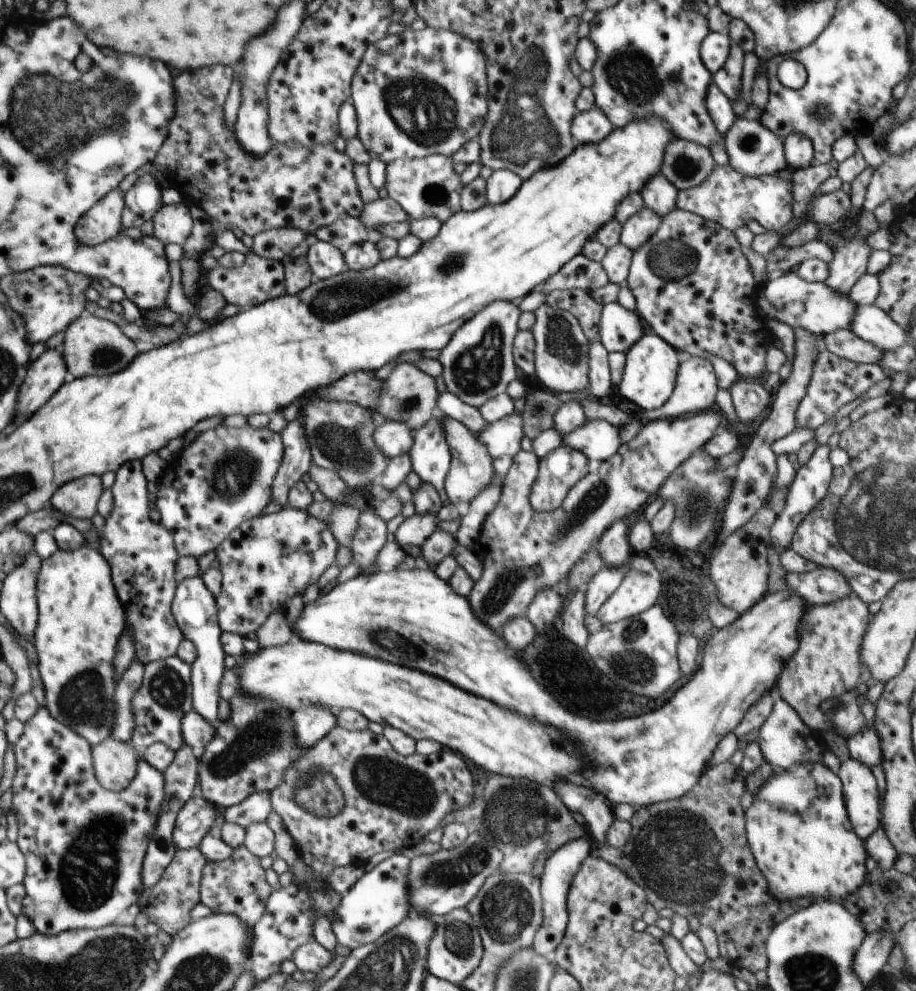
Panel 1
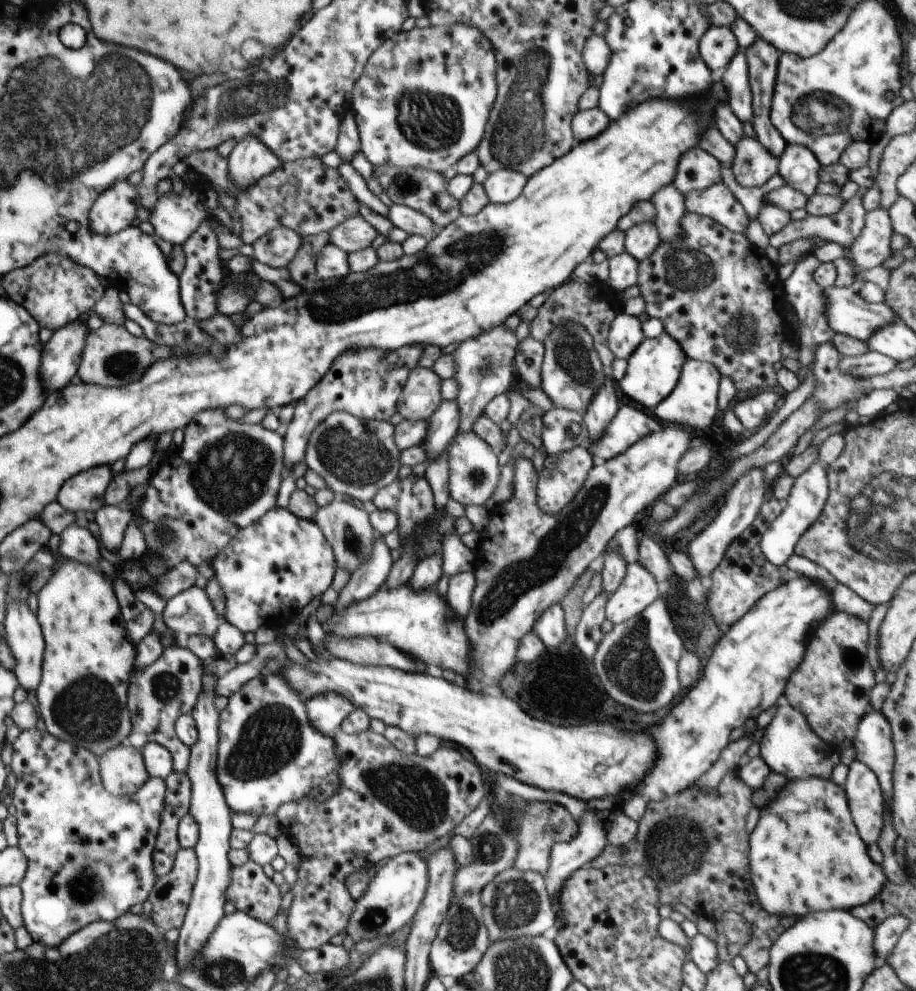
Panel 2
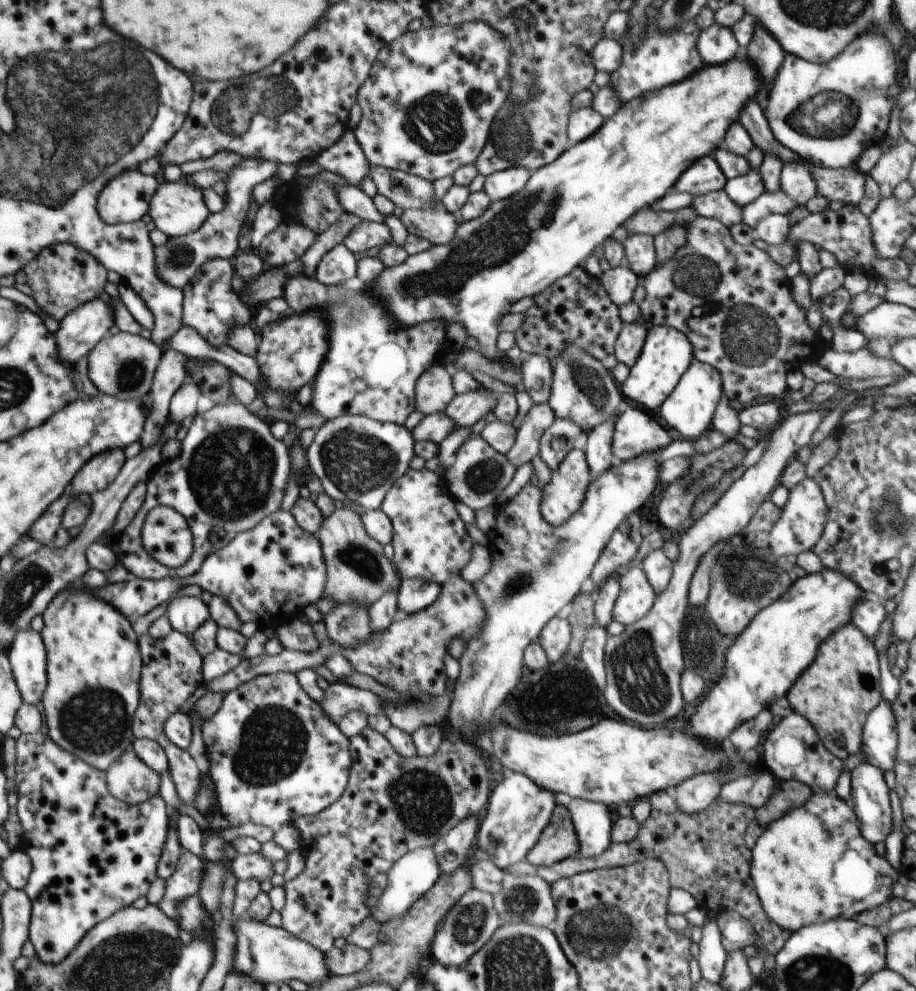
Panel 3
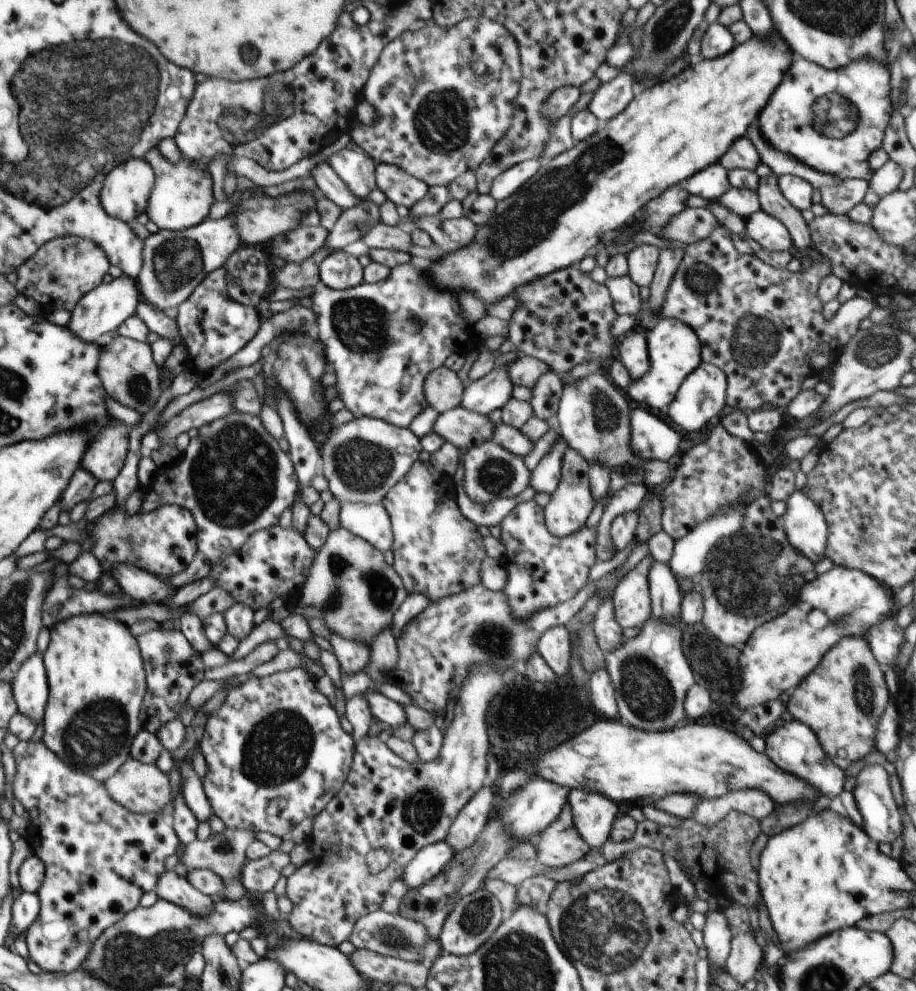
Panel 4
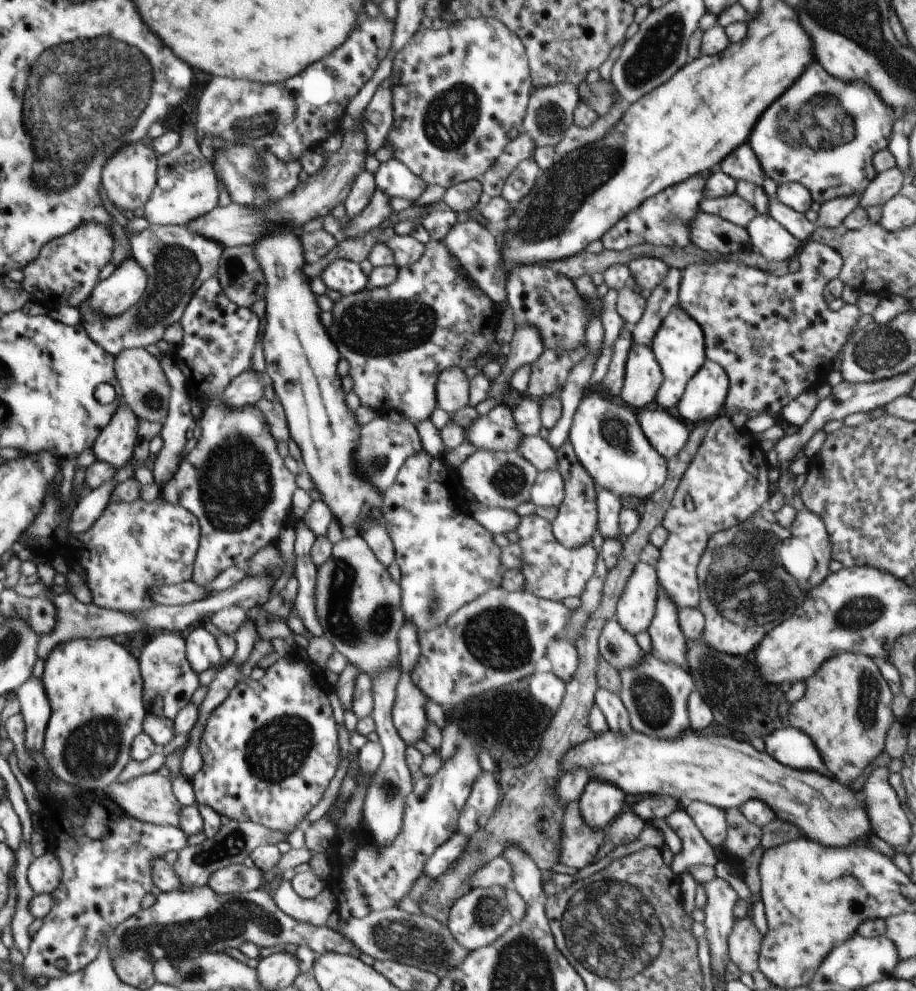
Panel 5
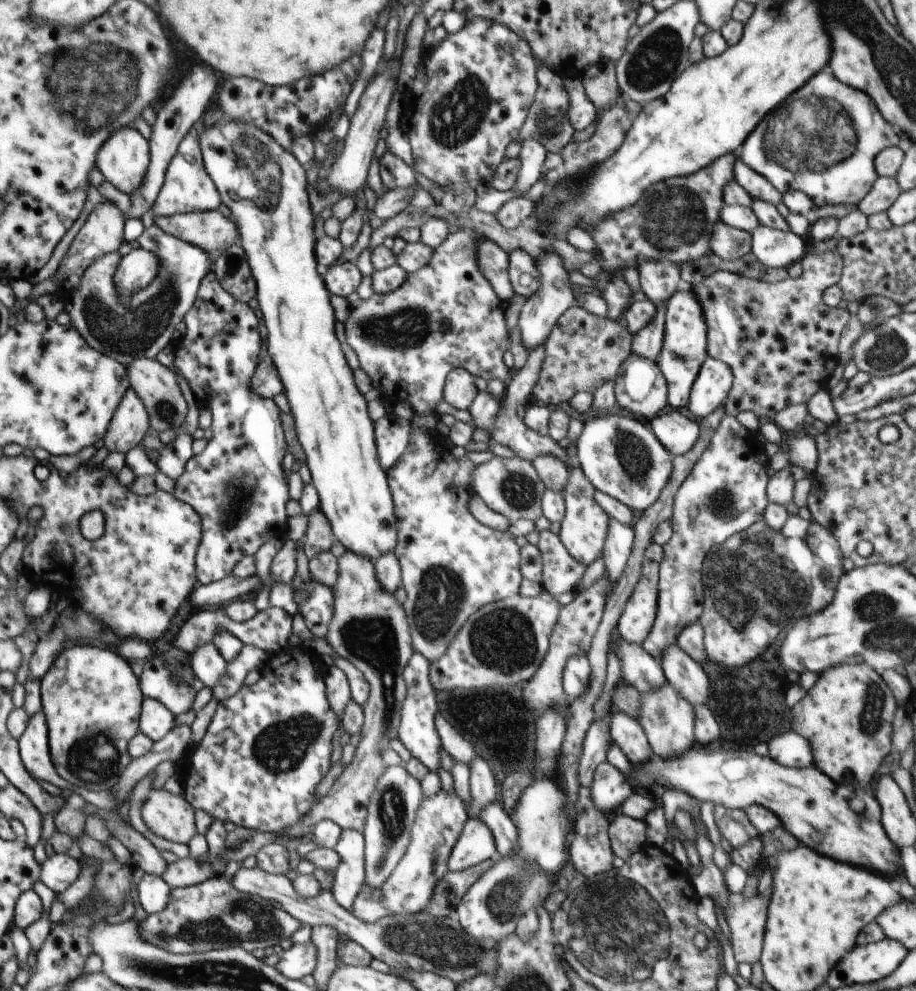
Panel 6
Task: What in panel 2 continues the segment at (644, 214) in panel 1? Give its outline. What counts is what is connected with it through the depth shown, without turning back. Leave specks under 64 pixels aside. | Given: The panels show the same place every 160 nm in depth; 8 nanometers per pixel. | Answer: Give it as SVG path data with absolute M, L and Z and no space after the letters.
M640 223L625 232L625 252L638 262L646 260L660 244L661 238L652 223Z

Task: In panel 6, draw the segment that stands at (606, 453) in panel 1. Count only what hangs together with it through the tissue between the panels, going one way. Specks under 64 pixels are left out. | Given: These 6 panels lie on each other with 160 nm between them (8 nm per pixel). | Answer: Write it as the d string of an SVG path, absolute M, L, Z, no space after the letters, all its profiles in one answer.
M668 409L650 421L656 438L666 447L672 458L689 451L699 437L699 423L679 411Z

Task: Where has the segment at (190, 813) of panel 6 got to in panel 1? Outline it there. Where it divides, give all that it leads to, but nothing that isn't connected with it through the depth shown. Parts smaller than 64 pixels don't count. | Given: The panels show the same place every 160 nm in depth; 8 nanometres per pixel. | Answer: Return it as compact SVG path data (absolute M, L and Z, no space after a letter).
M108 738L92 747L98 782L112 792L128 788L137 776L138 760L142 758L133 744Z

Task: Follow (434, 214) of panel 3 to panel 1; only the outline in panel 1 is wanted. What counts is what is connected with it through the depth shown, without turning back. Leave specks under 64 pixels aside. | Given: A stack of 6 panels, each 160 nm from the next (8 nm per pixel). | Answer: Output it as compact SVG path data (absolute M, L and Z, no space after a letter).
M387 197L364 204L360 220L367 228L377 229L382 225L410 222L412 218L398 202Z

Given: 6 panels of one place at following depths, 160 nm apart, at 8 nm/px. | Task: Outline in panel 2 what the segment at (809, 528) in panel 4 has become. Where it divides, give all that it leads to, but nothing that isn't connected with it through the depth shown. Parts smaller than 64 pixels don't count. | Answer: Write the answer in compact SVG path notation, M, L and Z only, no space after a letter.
M817 460L814 464L800 475L791 488L787 500L783 503L783 511L780 516L770 523L766 532L761 538L761 549L764 556L779 567L786 564L792 554L795 554L795 546L799 538L814 524L814 521L821 515L825 507L829 493L828 477L826 467Z

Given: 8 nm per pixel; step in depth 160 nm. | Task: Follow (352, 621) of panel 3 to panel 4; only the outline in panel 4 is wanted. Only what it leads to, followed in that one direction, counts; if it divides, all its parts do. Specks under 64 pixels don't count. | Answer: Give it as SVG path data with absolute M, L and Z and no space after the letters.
M332 632L328 640L334 649L334 655L340 663L341 676L358 674L366 670L370 660L371 646L358 640L345 640Z

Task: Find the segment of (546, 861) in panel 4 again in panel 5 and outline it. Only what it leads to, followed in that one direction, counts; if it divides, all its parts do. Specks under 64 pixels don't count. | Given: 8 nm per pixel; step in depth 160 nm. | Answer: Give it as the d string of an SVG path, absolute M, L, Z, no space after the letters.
M579 801L569 802L564 812L559 862L582 870L595 862L605 841L605 830L592 828L583 819Z

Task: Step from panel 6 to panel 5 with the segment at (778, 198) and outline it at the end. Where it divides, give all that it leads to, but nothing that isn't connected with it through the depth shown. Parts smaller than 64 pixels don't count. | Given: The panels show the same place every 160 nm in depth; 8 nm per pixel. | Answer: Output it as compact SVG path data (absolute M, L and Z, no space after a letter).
M747 142L731 152L718 165L718 169L734 178L734 180L743 180L761 187L766 177L755 152Z

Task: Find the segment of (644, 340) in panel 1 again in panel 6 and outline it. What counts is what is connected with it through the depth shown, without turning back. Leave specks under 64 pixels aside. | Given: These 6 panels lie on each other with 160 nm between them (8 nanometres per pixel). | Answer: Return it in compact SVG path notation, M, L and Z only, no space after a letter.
M692 288L677 290L667 300L665 307L665 335L657 364L667 380L670 409L677 409L687 406L692 385L700 372L702 363L709 356L707 353L707 324L702 305Z

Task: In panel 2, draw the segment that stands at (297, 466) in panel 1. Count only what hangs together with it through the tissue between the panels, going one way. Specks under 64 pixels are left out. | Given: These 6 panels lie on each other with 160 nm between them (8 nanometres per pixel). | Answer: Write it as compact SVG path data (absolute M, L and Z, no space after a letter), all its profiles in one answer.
M402 346L398 352L378 352L376 348L364 348L358 352L344 352L334 360L330 372L296 404L296 412L288 426L284 439L284 474L288 467L304 461L312 431L329 415L338 411L350 413L361 419L389 421L397 412L404 385L410 371L418 366L422 346Z

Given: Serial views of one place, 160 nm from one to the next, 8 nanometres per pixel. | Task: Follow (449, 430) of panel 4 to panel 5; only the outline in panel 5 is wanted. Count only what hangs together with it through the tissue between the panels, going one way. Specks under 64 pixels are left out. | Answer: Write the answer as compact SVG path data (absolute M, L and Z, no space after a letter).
M503 400L464 430L466 441L477 449L491 451L518 451L524 436L515 423L513 410Z

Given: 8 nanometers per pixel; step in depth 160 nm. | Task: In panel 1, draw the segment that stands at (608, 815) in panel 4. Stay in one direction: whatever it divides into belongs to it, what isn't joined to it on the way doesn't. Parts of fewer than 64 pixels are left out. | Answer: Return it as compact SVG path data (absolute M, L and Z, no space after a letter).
M587 836L572 840L572 842L564 844L545 861L541 880L541 903L543 910L542 926L536 931L532 948L542 956L550 956L550 952L554 952L565 935L567 924L569 921L569 912L567 909L568 891L574 875L578 872L582 862L586 860L586 856L592 854L592 844Z

